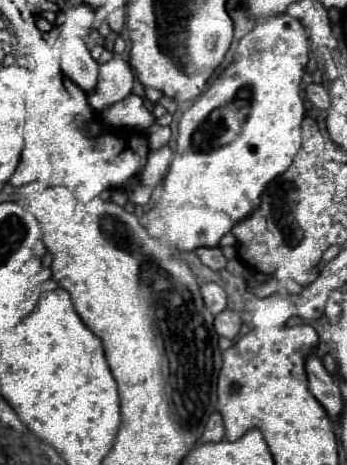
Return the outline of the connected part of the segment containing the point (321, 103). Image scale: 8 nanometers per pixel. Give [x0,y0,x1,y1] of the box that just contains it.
[306,84,330,110]

